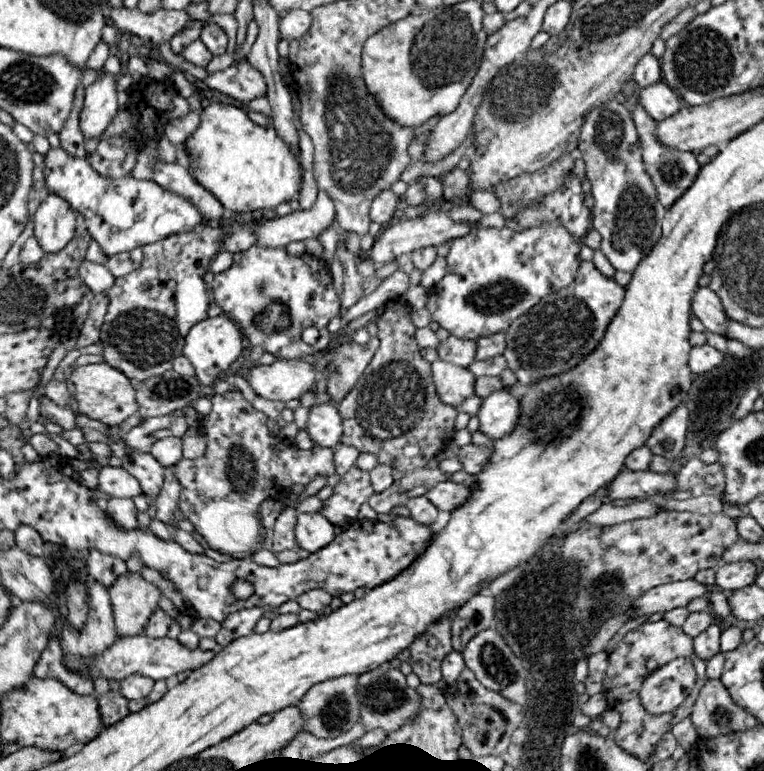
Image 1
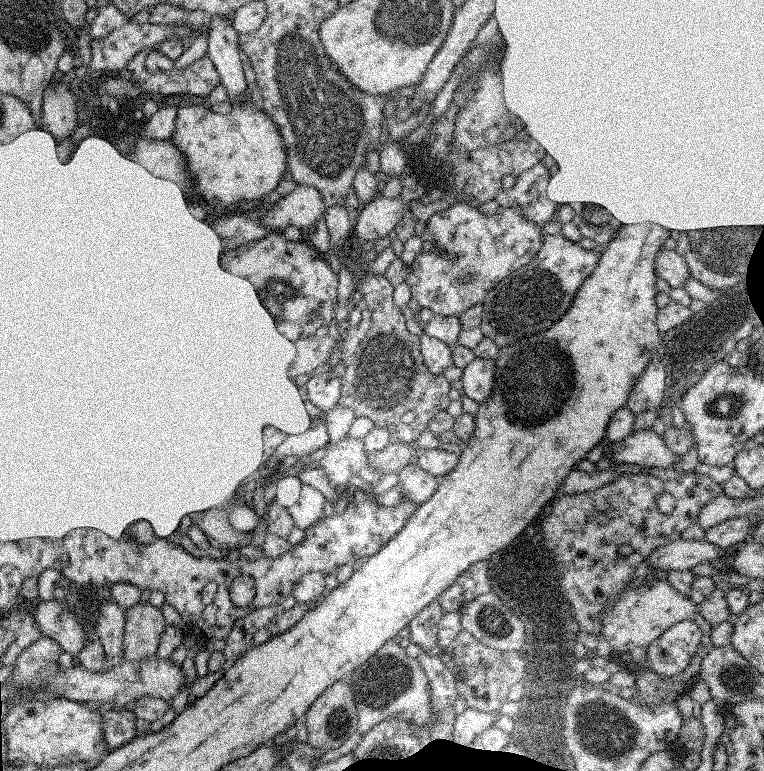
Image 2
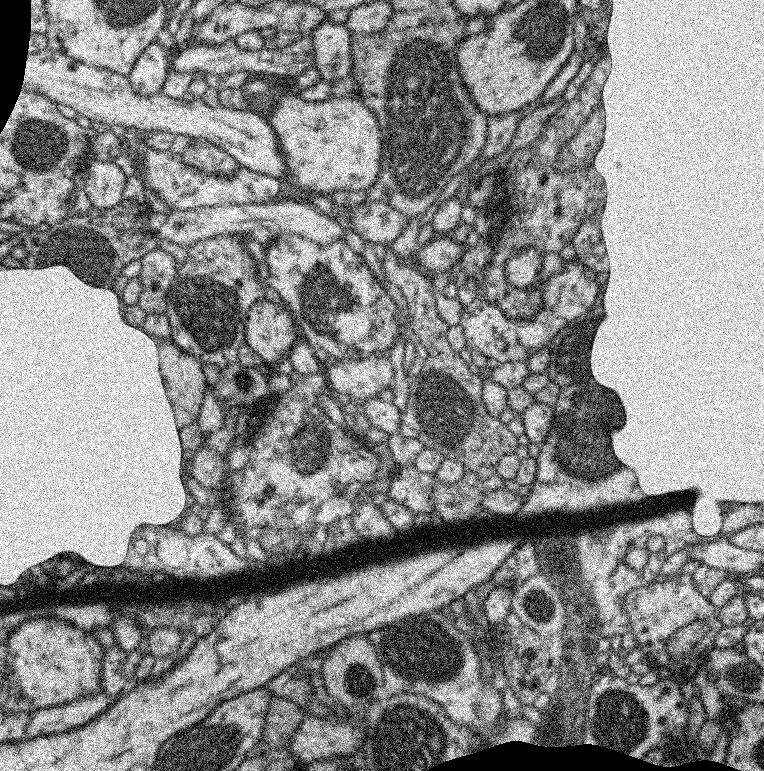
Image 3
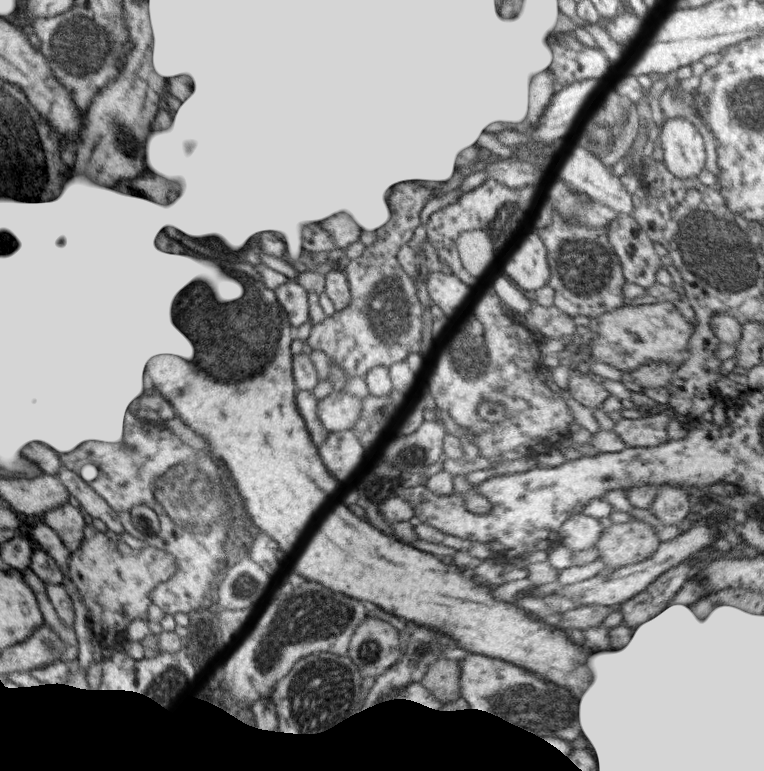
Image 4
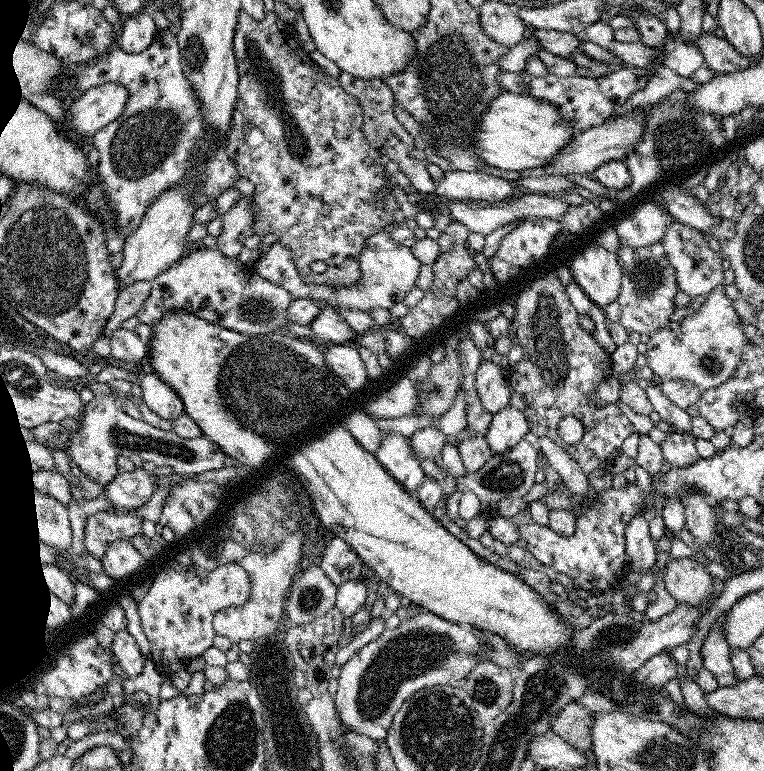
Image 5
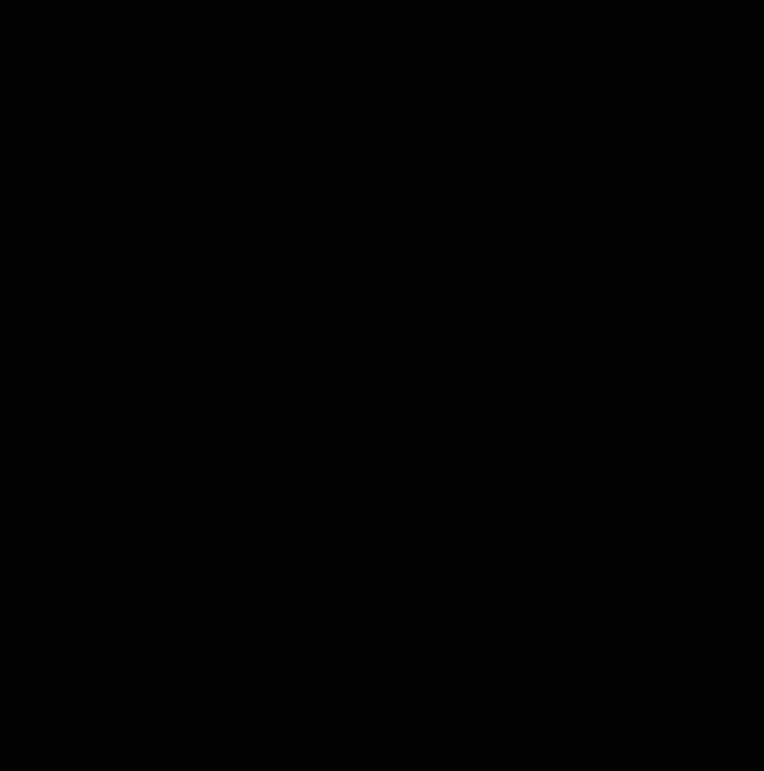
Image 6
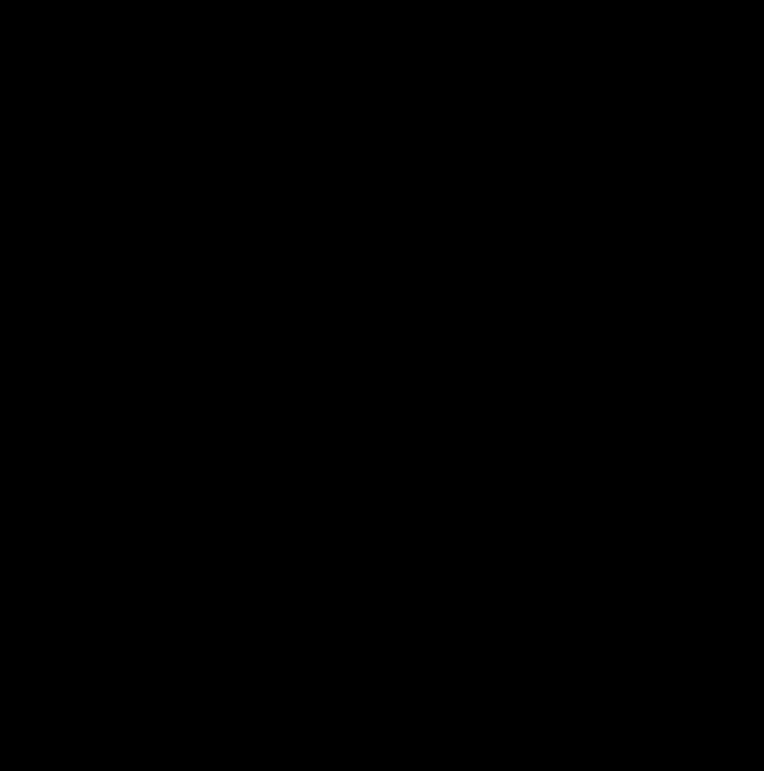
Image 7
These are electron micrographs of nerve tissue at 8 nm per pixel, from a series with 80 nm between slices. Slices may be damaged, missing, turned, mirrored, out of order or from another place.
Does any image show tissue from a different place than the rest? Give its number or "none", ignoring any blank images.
none

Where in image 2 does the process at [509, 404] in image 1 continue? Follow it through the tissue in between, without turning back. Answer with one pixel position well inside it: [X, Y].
[477, 379]

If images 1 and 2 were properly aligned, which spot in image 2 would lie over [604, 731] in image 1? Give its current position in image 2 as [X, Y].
[615, 692]

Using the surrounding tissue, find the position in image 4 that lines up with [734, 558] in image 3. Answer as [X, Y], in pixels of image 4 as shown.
[36, 495]

